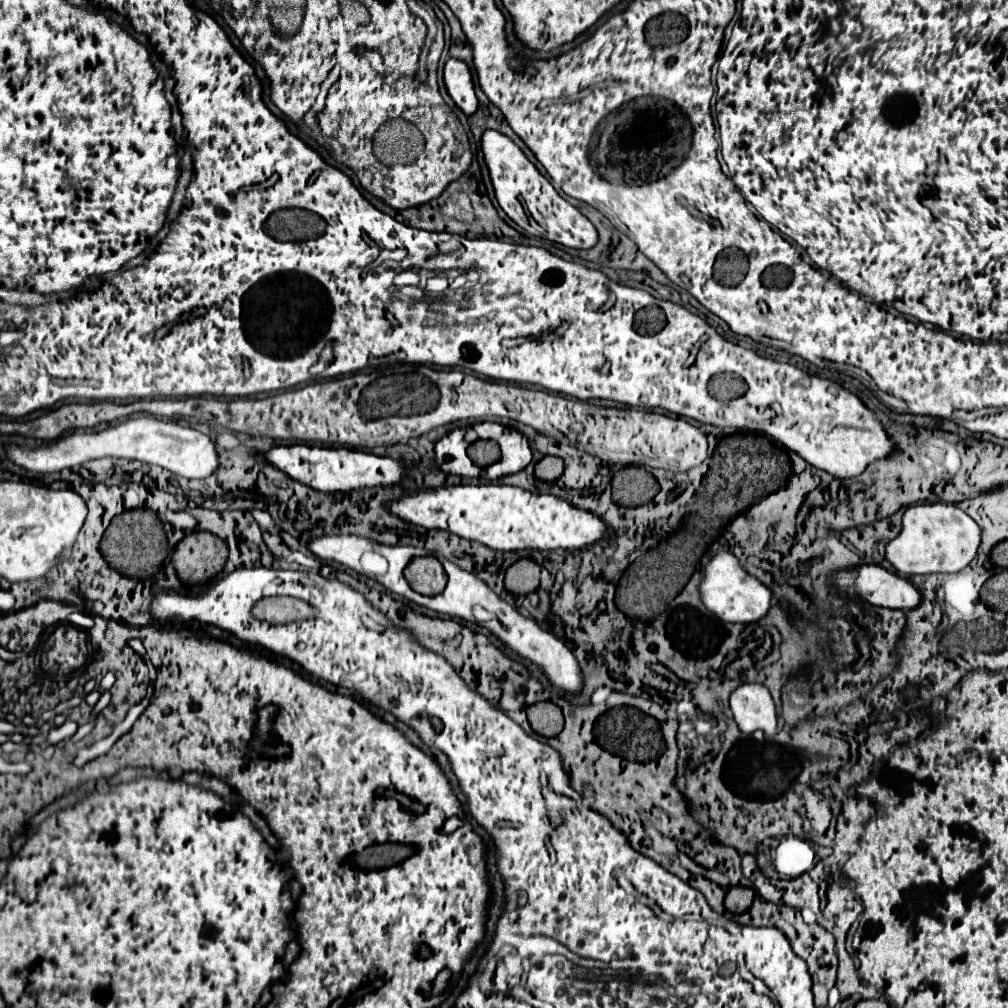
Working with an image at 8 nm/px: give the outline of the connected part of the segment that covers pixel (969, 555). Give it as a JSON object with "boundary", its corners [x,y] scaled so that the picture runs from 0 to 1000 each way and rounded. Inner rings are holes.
{"boundary":[[[909,500],[897,508],[895,528],[879,540],[879,556],[897,571],[950,567],[962,560],[970,548],[974,526],[946,500]]]}

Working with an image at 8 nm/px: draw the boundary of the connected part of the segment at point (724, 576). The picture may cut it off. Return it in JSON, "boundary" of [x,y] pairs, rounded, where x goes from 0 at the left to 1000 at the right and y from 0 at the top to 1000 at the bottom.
{"boundary":[[[712,544],[704,548],[704,556],[698,562],[692,585],[696,597],[700,597],[700,603],[720,618],[747,618],[760,611],[760,607],[764,605],[766,587],[756,577],[752,577],[746,569],[742,569],[734,562],[732,554],[720,544]]]}

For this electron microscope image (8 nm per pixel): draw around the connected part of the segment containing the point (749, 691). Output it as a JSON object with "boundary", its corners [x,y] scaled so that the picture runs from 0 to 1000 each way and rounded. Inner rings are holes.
{"boundary":[[[736,679],[724,690],[724,702],[738,728],[756,724],[760,730],[770,726],[770,702],[758,679]]]}

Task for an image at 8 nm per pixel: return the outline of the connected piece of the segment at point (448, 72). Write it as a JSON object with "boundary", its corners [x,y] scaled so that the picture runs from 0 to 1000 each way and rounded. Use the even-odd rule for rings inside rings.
{"boundary":[[[446,58],[440,65],[440,83],[452,105],[462,113],[470,113],[474,107],[474,97],[470,91],[470,81],[464,65],[458,60]]]}

